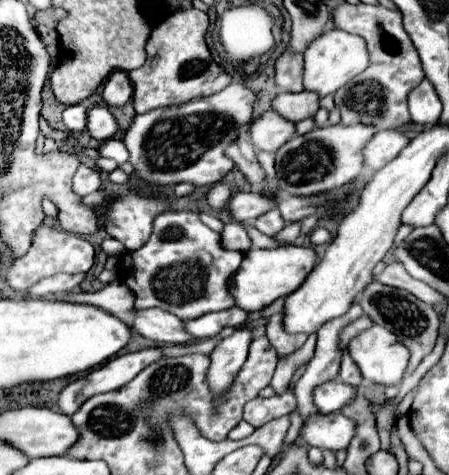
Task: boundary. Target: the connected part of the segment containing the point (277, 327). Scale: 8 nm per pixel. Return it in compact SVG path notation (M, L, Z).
M275 314L273 318L269 318L267 322L267 338L271 342L271 346L277 350L279 358L285 358L289 354L293 354L295 350L299 350L307 336L291 336L287 332L283 332L283 324L281 324L281 314Z

